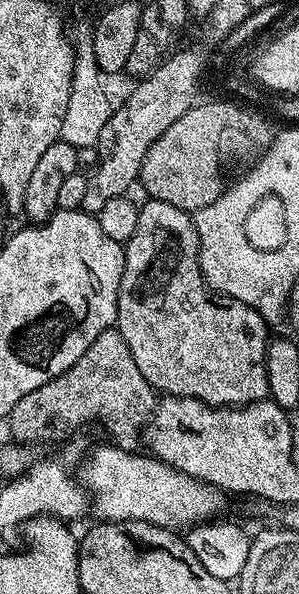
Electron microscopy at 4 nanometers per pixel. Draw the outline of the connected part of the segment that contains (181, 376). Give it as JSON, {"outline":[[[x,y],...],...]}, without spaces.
{"outline":[[[153,199],[145,203],[138,211],[136,231],[124,245],[124,275],[120,275],[116,322],[119,335],[128,343],[132,359],[136,359],[136,367],[140,367],[140,375],[159,394],[191,397],[205,405],[237,407],[267,400],[266,346],[272,333],[266,321],[248,303],[215,293],[206,284],[198,262],[194,218],[187,210]]]}

